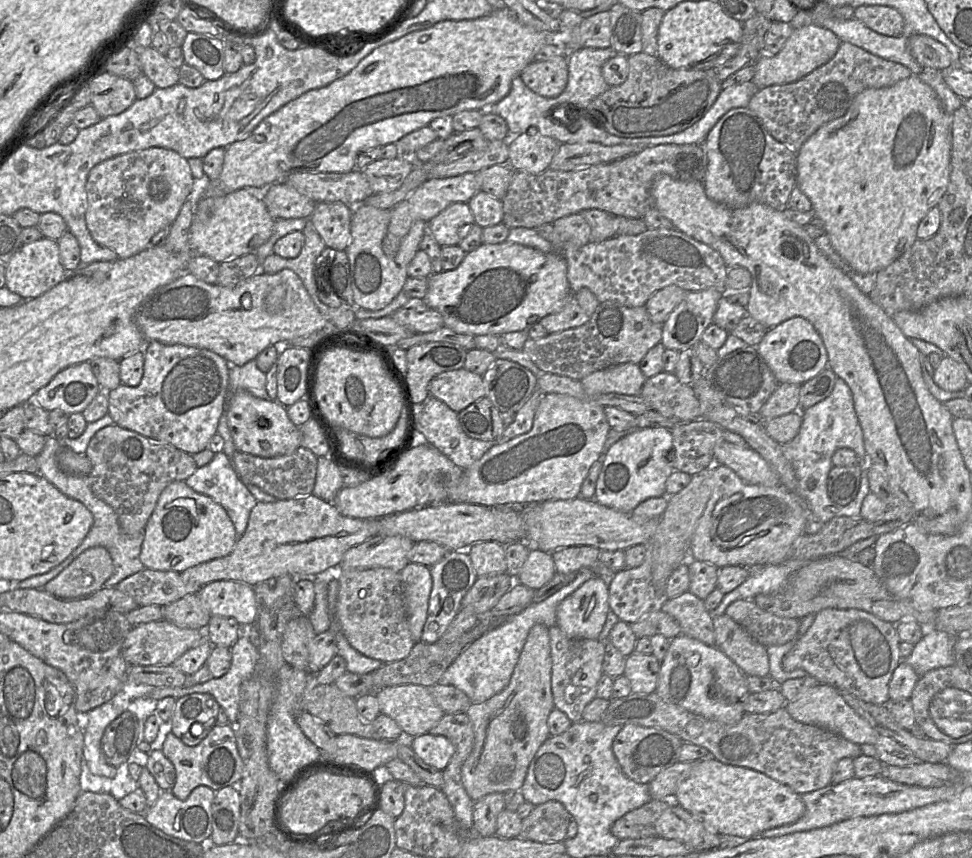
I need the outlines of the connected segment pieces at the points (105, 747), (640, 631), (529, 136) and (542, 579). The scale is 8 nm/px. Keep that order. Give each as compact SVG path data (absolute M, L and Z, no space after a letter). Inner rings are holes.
M124 711L105 729L101 750L105 761L114 767L126 762L138 745L140 724L137 717Z
M659 606L630 625L638 638L661 634L668 639L673 639L681 634L678 622L672 616L662 611Z
M535 128L508 139L508 165L513 171L540 174L547 169L560 143L540 134Z
M531 548L528 558L523 564L517 582L533 590L539 590L556 574L552 553Z

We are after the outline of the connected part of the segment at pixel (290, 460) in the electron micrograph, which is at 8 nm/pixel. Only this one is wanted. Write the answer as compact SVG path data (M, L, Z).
M299 447L290 455L274 458L262 458L236 451L231 463L244 484L255 485L278 500L288 500L312 494L316 480L317 459L318 457L310 450Z

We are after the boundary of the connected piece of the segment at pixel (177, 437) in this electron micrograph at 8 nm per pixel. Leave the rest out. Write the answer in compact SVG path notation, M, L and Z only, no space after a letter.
M149 341L143 348L144 374L137 387L121 384L108 392L109 412L114 423L164 444L194 455L207 449L211 438L217 434L219 419L225 410L228 399L230 364L220 355L202 348L182 344L163 344Z

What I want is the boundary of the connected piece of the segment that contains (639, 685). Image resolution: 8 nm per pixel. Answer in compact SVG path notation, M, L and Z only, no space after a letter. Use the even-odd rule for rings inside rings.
M634 651L626 657L624 675L631 684L634 693L652 693L656 691L661 663L652 653L643 654Z

